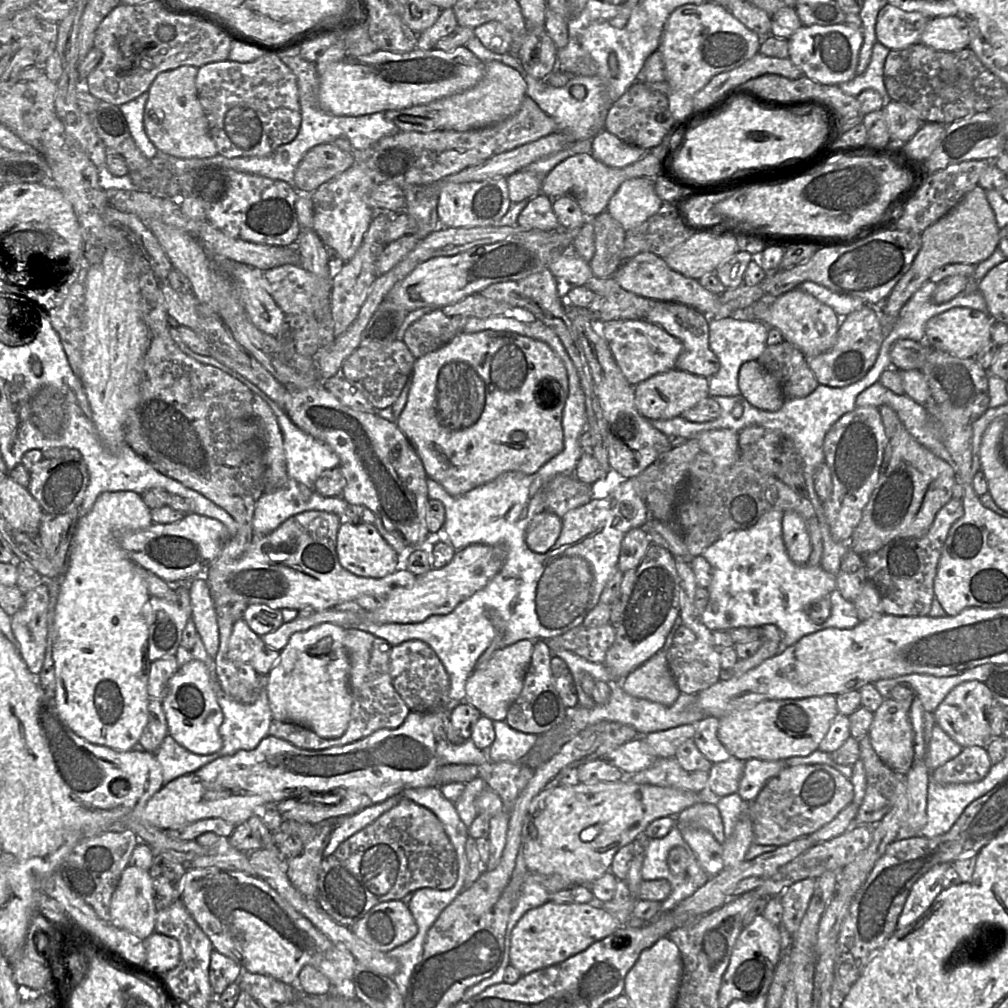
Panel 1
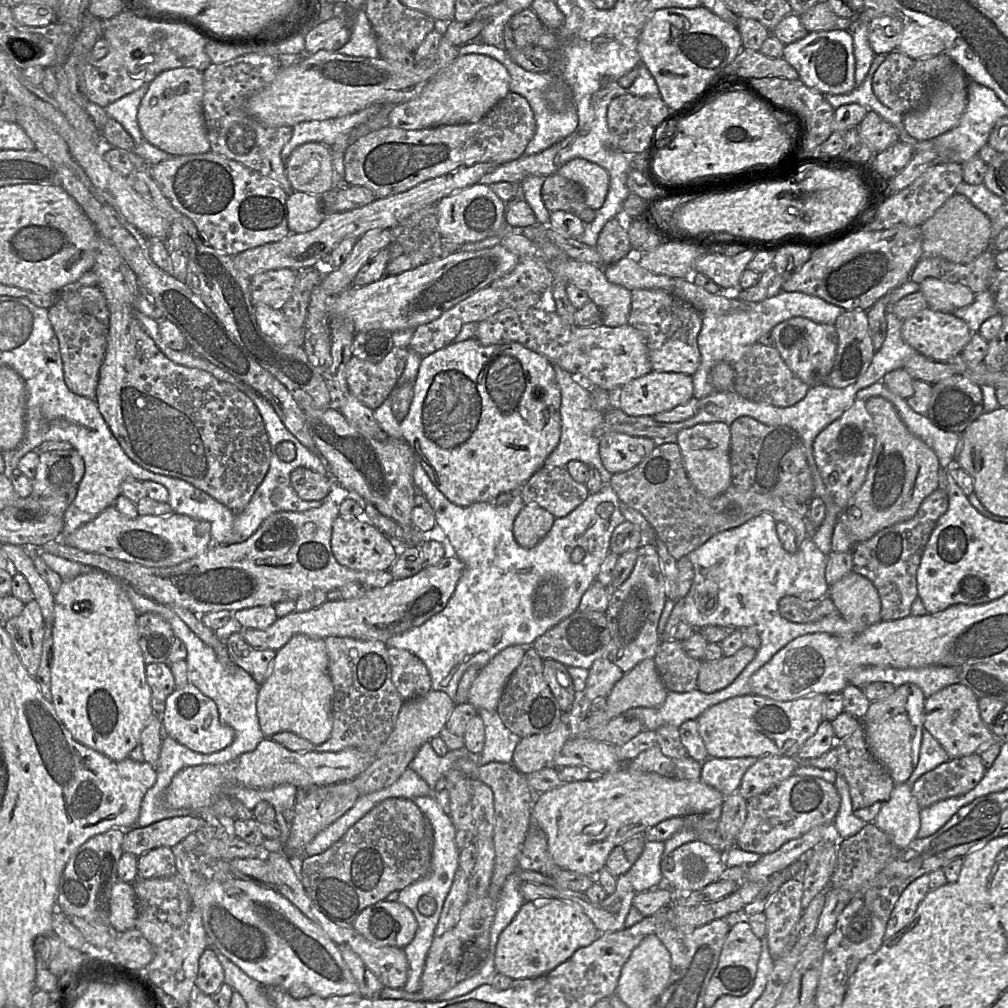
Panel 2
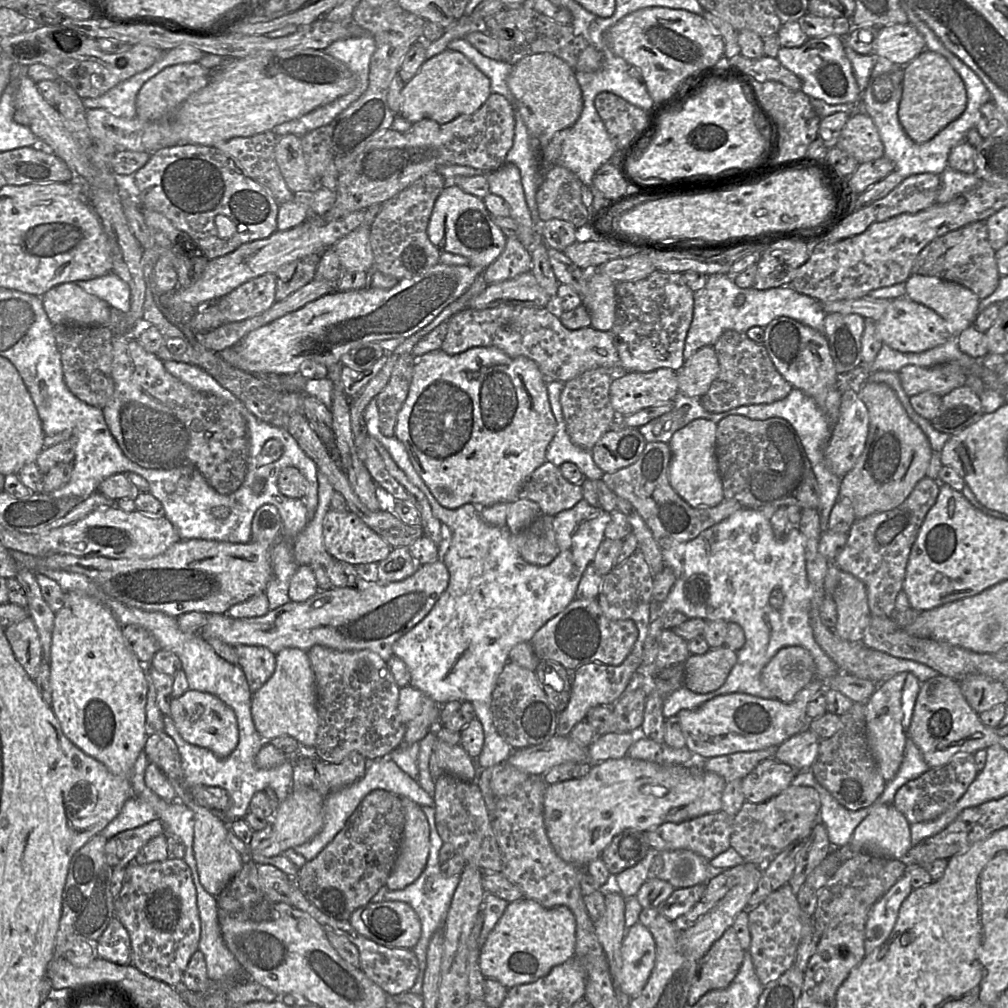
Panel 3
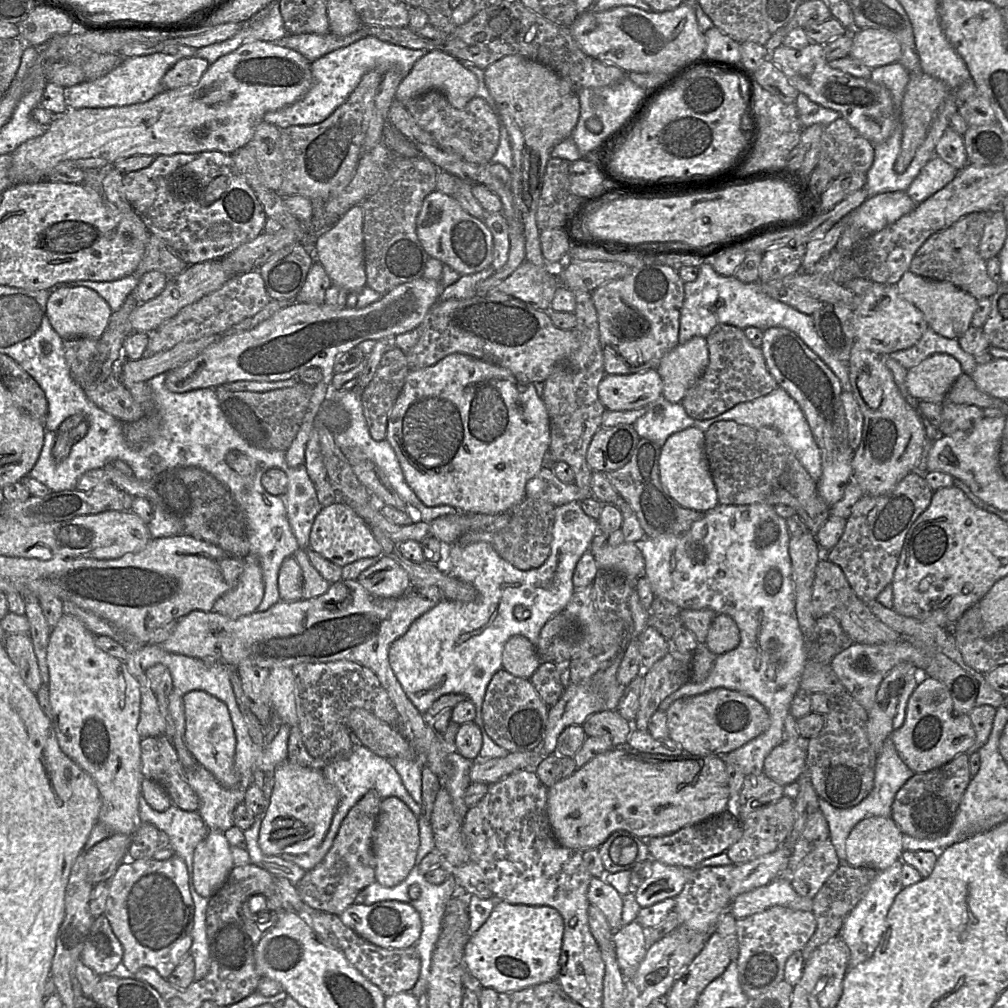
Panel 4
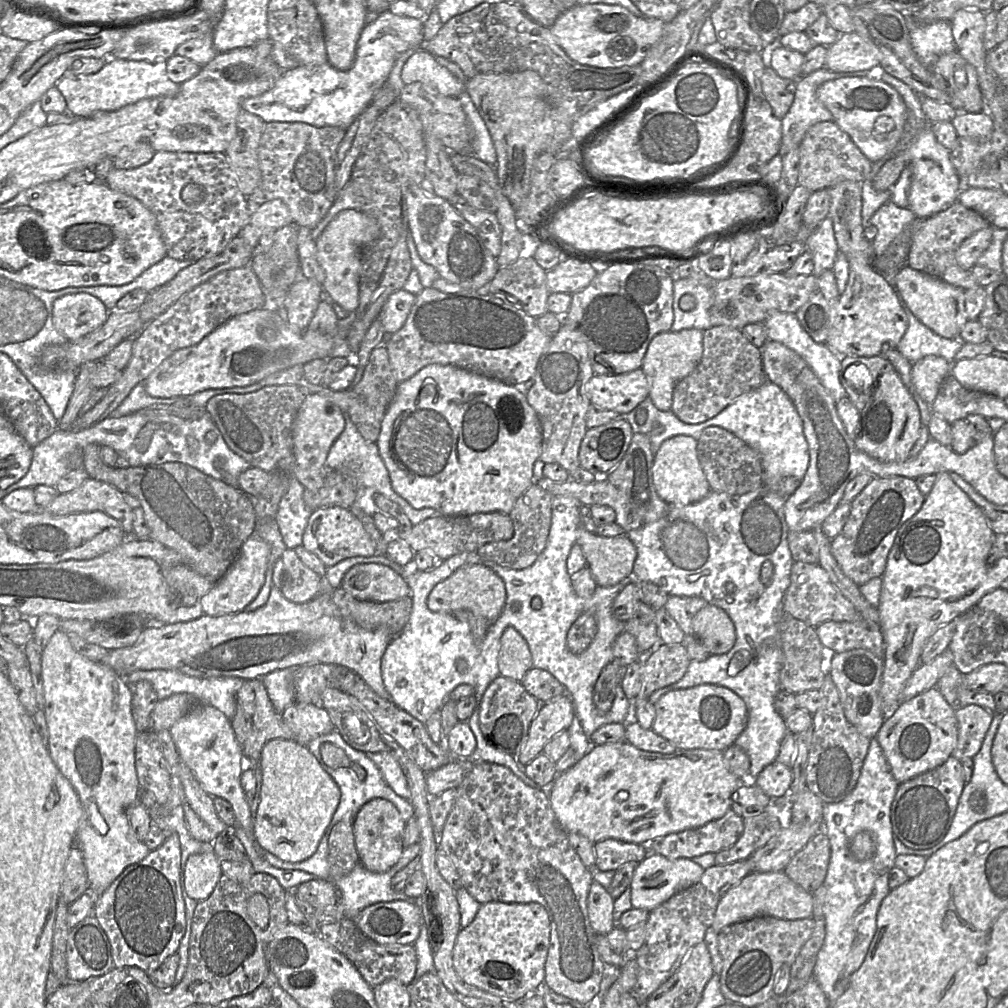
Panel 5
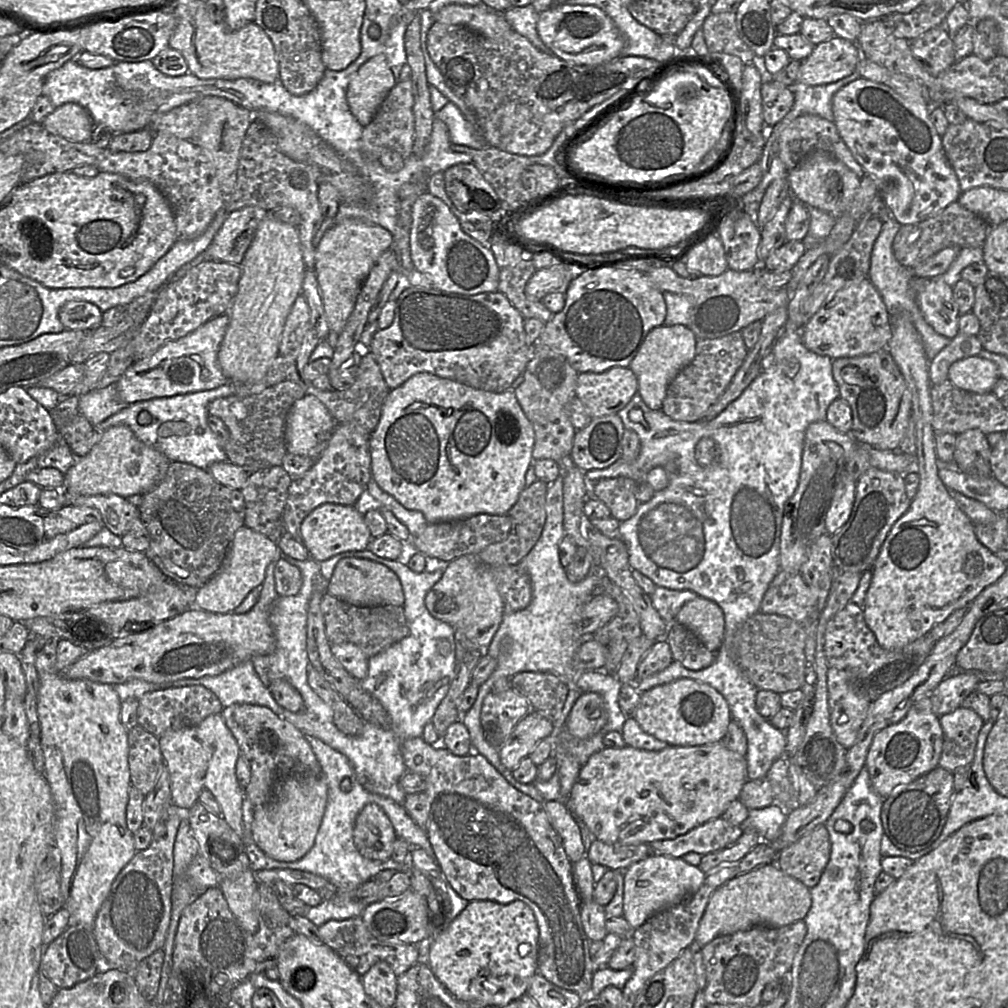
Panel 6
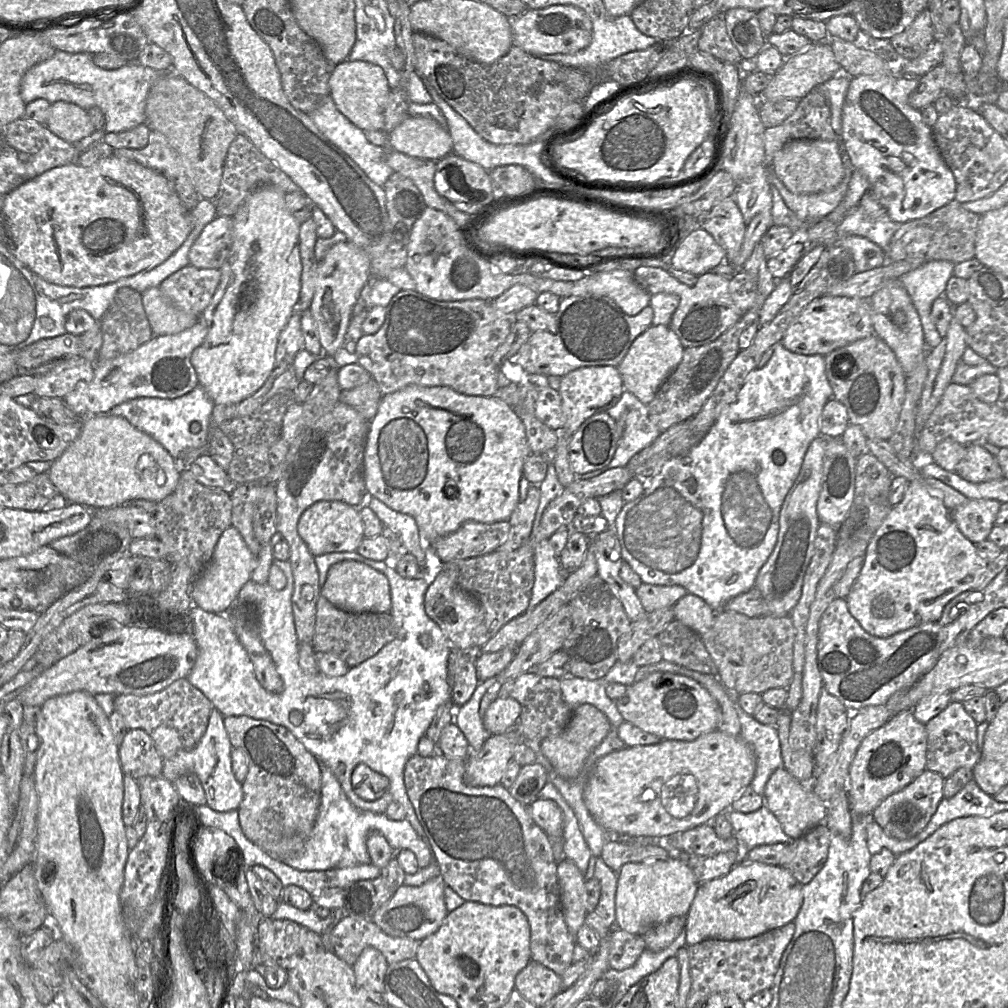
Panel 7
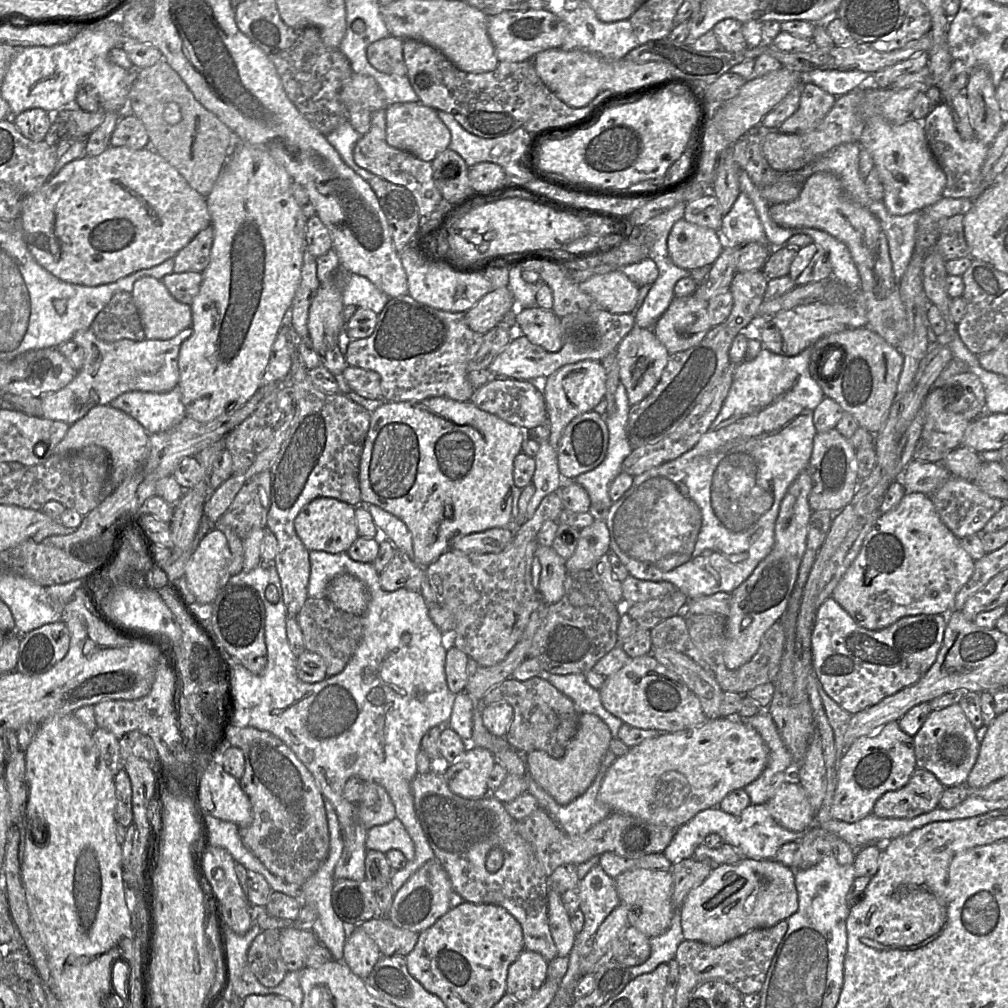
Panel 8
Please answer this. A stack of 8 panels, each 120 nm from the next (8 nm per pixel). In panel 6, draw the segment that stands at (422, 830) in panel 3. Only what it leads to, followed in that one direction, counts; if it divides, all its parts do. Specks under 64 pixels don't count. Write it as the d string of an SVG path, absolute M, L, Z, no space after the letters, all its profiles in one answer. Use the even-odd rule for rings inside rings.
M368 803L356 818L353 838L362 856L385 862L392 857L397 836L383 809L376 803Z

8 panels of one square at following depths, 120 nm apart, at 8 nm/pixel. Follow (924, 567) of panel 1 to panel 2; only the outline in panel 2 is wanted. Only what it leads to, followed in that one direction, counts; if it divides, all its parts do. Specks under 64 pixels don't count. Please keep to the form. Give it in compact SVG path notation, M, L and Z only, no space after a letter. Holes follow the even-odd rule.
M938 488L923 500L911 519L884 528L868 540L856 542L852 551L853 572L865 576L876 587L881 601L881 620L897 620L911 615L911 606L918 598L917 571L922 555L948 505L947 492Z

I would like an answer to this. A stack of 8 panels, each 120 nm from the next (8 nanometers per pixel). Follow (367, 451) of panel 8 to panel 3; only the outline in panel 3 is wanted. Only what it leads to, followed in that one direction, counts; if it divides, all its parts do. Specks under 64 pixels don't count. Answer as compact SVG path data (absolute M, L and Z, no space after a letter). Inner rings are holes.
M473 347L454 355L439 349L415 358L413 379L398 413L395 436L404 444L432 495L448 509L464 504L483 508L519 498L531 474L547 461L546 451L557 429L546 378L537 364L524 356L511 358L495 347Z

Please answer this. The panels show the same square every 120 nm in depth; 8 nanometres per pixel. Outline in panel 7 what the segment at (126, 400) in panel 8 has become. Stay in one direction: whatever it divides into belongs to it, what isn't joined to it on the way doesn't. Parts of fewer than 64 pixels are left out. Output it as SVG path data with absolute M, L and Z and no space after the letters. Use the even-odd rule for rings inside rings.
M197 386L176 398L140 397L130 399L114 406L109 414L127 419L135 428L152 436L177 460L191 449L206 447L207 452L214 406L215 403L205 389Z

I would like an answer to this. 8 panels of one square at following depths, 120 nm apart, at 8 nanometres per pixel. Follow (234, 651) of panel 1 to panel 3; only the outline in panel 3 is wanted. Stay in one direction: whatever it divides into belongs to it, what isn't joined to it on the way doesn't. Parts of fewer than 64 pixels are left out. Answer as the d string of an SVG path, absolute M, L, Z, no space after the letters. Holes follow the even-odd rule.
M237 645L234 648L238 664L254 694L272 676L276 665L276 655L262 646Z

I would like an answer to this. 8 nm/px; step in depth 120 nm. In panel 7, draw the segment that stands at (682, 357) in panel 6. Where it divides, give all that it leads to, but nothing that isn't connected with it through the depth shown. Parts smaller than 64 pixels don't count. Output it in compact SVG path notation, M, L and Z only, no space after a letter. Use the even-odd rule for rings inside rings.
M651 325L634 340L627 354L617 366L625 390L631 392L647 406L681 362L684 350L679 338L669 326Z

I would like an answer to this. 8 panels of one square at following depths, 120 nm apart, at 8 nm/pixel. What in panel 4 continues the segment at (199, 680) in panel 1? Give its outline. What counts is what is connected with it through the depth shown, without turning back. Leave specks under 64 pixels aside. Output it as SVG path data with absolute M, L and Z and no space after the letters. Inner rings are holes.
M193 690L183 695L183 706L184 739L197 763L210 771L223 787L237 786L239 778L234 765L236 738L225 703L205 691Z

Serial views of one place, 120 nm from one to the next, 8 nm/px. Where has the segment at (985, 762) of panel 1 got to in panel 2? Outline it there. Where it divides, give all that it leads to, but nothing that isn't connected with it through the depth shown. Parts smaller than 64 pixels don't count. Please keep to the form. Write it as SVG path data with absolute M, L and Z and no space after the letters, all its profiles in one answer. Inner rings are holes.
M978 752L953 758L923 774L911 785L911 791L923 809L967 793L980 782L986 770Z

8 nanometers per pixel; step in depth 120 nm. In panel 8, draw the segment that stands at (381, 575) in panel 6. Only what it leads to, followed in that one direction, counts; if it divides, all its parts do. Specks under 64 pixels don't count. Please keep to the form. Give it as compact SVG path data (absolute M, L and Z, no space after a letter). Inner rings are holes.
M341 574L329 583L326 598L339 610L363 615L368 607L369 592L355 576Z

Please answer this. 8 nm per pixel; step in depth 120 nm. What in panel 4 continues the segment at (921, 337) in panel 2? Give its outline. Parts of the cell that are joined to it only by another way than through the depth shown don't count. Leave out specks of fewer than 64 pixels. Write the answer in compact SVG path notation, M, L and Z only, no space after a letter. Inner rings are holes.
M874 283L861 297L860 305L853 310L852 328L855 341L861 342L870 351L888 356L915 345L929 326L923 313L902 298L895 285Z

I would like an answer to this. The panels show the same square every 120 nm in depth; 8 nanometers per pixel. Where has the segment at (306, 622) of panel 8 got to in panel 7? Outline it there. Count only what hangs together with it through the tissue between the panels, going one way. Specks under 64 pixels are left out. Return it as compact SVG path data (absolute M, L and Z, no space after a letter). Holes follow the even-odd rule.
M319 597L316 604L316 622L311 642L316 653L333 653L349 668L355 667L376 655L398 635L398 628L389 612L351 613L333 605L325 597Z

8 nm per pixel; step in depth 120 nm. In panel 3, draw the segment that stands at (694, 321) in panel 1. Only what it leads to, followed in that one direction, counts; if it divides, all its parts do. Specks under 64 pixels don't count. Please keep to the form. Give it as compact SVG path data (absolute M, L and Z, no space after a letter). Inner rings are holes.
M655 270L647 277L639 280L618 282L616 283L615 290L616 290L615 320L610 332L612 333L614 344L615 344L623 371L624 372L650 372L661 368L672 369L674 371L679 370L685 362L685 359L683 356L685 339L692 322L693 310L694 310L694 293L685 283L683 274L679 272L663 272L660 270Z

